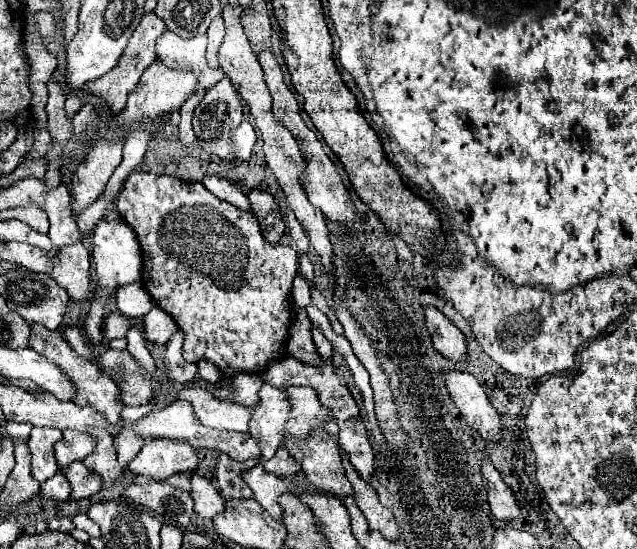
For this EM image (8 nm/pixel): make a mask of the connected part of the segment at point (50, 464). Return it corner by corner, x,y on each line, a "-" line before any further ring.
34,427
30,433
30,439
28,439
30,467
32,467
32,477
38,483
44,483
46,479
58,473
58,463
54,459
54,443
60,441
60,437
62,437
62,431
44,429
44,427

